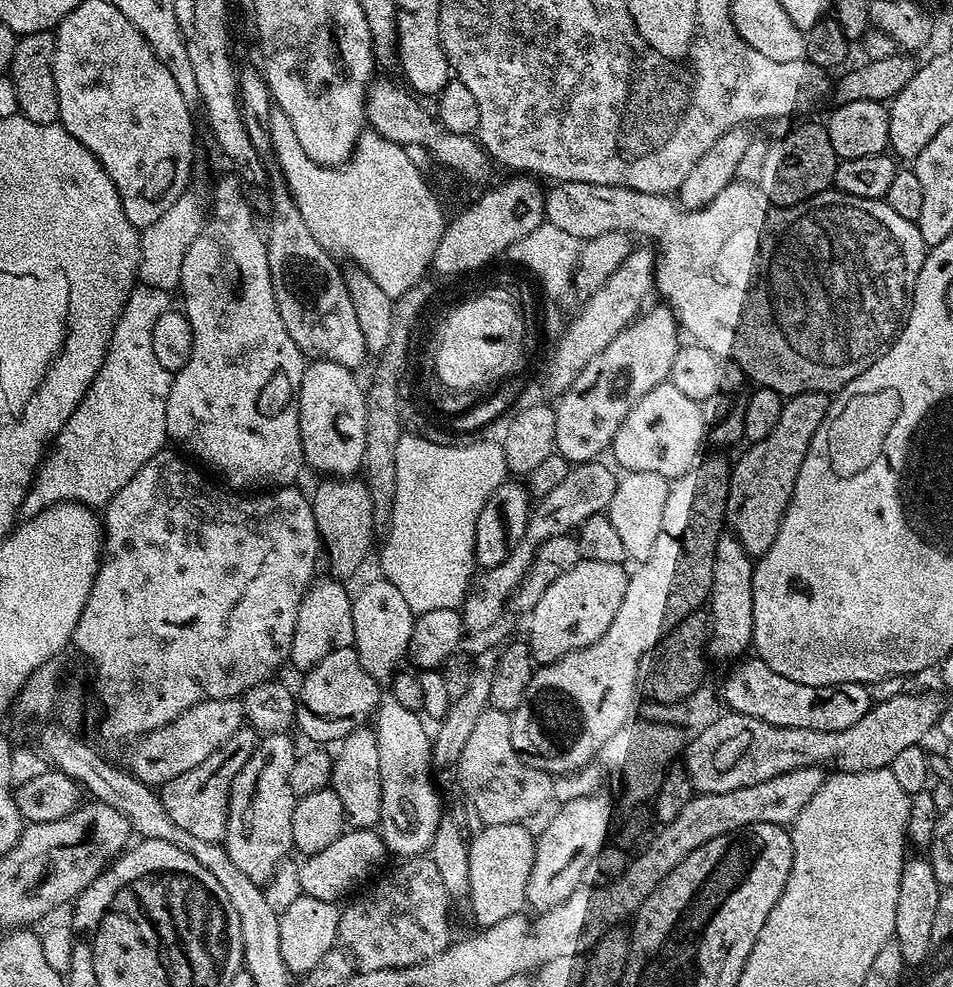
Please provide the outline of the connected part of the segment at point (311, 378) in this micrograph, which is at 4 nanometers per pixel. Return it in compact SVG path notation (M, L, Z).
M316 358L309 363L300 383L300 437L304 462L309 469L328 478L352 478L361 471L366 450L365 389L356 381L357 373L333 360Z

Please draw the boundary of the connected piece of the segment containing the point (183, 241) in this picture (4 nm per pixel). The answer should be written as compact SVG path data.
M185 191L170 206L166 213L162 214L158 221L143 229L140 241L140 271L139 281L155 289L173 291L180 283L182 259L185 258L186 250L200 233L204 221L204 209L199 198Z

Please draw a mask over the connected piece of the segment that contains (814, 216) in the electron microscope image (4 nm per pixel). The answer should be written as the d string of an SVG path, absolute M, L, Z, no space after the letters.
M737 179L714 202L704 208L682 208L671 195L659 196L646 194L633 188L622 186L602 186L594 182L556 182L547 189L544 197L544 214L547 223L558 226L558 230L566 230L574 239L587 242L592 239L594 230L615 230L637 234L641 232L660 243L656 262L655 291L664 295L663 303L676 313L678 323L685 333L688 332L693 341L706 350L710 350L721 360L733 360L742 366L745 377L753 380L753 385L774 390L782 398L797 396L803 392L839 393L858 374L862 374L895 342L896 337L904 329L908 320L908 312L912 309L914 282L918 282L918 274L922 270L922 262L926 255L926 246L922 242L922 234L915 222L901 218L895 210L883 200L870 198L854 198L854 194L829 190L814 194L814 198L804 200L789 208L778 206L762 194L759 183L748 183Z

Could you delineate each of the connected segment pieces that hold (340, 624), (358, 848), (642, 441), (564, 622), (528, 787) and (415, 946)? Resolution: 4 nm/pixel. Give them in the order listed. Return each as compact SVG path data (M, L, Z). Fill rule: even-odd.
M336 578L328 580L313 579L298 606L298 622L294 622L294 642L290 642L290 660L300 670L313 668L326 654L355 645L354 614L352 613L353 597L343 588Z
M370 828L346 830L334 842L330 842L326 850L318 850L318 854L307 857L300 864L302 893L310 898L343 901L365 883L363 880L383 862L384 858L386 858L385 846L376 830ZM347 892L352 893L347 894Z
M665 382L654 386L654 390L650 390L650 394L642 397L632 407L630 414L626 414L626 422L622 422L622 426L618 426L618 434L614 434L612 439L610 456L621 464L621 469L629 472L650 470L654 474L675 478L686 474L701 459L700 447L703 446L704 440L706 444L706 425L699 403L686 398L686 394L681 394L678 386Z
M581 559L574 570L566 570L558 582L550 582L546 594L538 598L530 614L532 629L526 637L532 650L533 661L543 666L561 660L568 652L577 652L580 648L598 642L610 630L622 598L626 598L629 569L624 564L614 562L590 562Z
M488 707L474 726L474 731L470 733L470 739L466 741L466 746L462 750L462 758L454 766L454 773L460 779L460 788L463 799L469 800L478 810L479 817L483 825L502 826L503 824L518 824L528 822L535 812L540 812L552 800L553 777L521 756L518 750L514 750L514 742L511 738L512 717L509 713Z
M426 854L398 864L373 888L365 887L352 898L357 900L349 899L343 905L338 922L338 940L344 951L352 955L359 971L414 966L437 956L453 939L452 928L448 925L450 897L438 875L438 866L434 866Z

